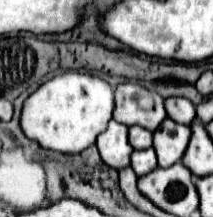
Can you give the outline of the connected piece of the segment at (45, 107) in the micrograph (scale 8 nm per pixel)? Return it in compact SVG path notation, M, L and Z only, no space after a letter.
M64 72L44 82L34 94L24 100L20 114L20 128L26 138L38 142L42 148L50 148L62 154L76 154L92 146L114 110L112 86L92 74Z

